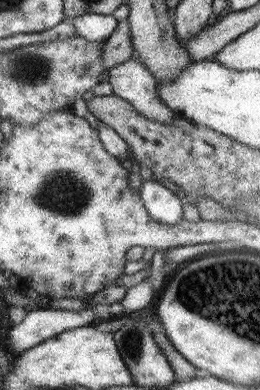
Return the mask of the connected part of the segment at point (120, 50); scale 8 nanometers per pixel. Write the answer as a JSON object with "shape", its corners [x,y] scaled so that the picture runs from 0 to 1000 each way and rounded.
{"shape":[[[485,46],[450,54],[450,67],[404,105],[396,128],[385,133],[385,164],[404,182],[415,182],[508,146],[515,146],[515,131]]]}

